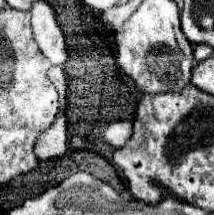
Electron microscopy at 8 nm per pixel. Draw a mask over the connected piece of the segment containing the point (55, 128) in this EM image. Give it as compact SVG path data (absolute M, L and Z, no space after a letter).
M63 112L55 116L55 122L51 128L39 134L39 140L35 142L35 154L39 160L49 160L63 156L67 152L67 118Z

